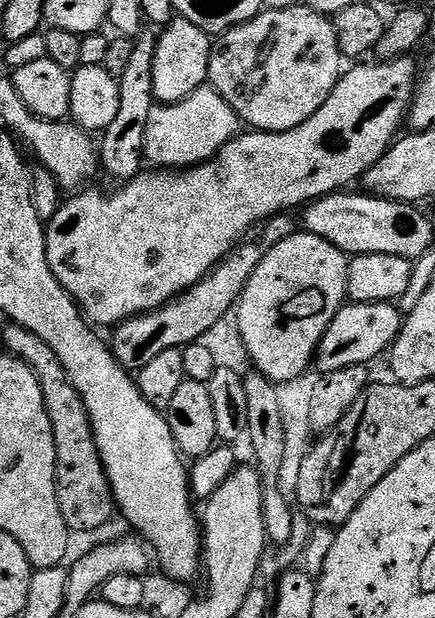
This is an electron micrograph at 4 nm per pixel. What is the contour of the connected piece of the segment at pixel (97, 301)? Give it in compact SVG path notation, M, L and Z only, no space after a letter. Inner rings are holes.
M400 56L398 60L384 60L374 62L375 64L359 62L351 66L351 69L348 67L340 75L333 94L329 94L329 98L325 98L325 106L321 106L321 110L317 110L317 114L313 114L313 118L309 118L309 122L301 122L301 126L297 126L293 130L285 130L284 132L244 131L242 134L237 135L230 144L220 149L211 160L207 160L203 164L185 167L182 170L144 171L136 180L130 180L128 184L122 185L118 190L115 190L119 192L113 193L112 196L106 196L105 193L98 192L97 189L91 187L68 195L71 197L68 200L66 197L60 203L57 214L53 214L53 218L46 221L45 224L47 257L57 282L61 282L61 286L75 299L83 315L95 326L100 326L99 324L118 326L124 320L132 320L135 316L144 316L147 312L162 308L164 304L170 304L175 297L198 284L216 264L226 260L235 251L240 241L248 235L246 232L254 224L256 226L262 225L265 217L270 218L280 214L287 214L295 210L291 208L299 210L310 204L311 201L321 199L322 196L330 196L332 192L350 189L354 185L351 184L354 180L355 183L362 181L363 176L371 169L371 166L382 159L393 147L397 137L400 135L399 127L404 127L407 113L411 110L411 99L415 97L417 83L417 64L415 68L413 61L414 59L411 56Z

